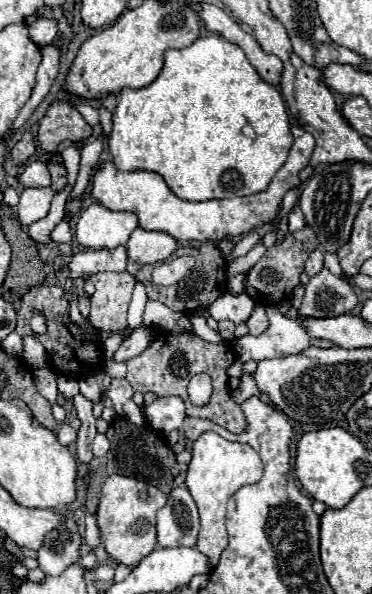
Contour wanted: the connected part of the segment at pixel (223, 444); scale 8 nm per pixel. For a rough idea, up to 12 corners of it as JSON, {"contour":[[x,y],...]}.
{"contour":[[218,433],[192,445],[186,487],[200,511],[198,549],[216,567],[226,503],[260,481],[260,455]]}

